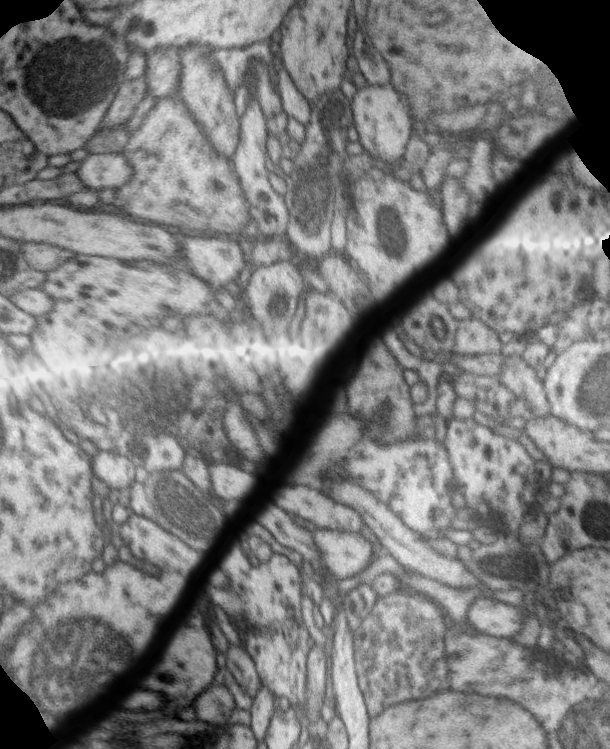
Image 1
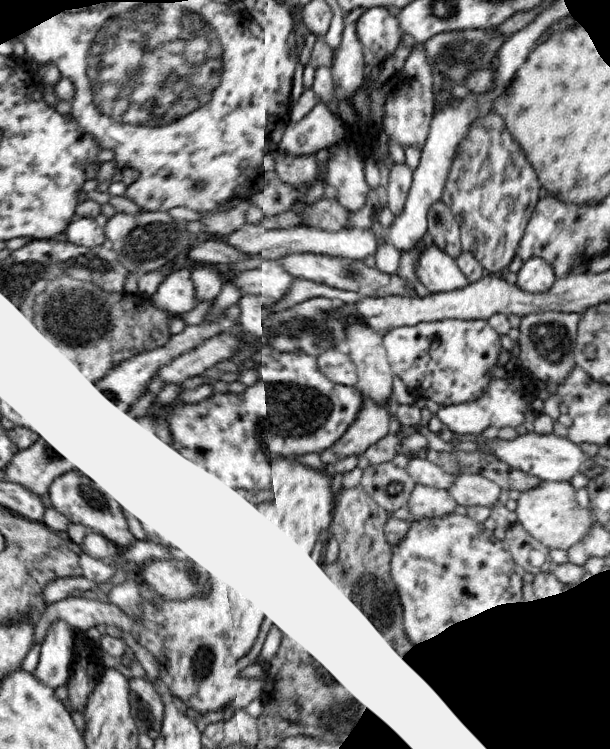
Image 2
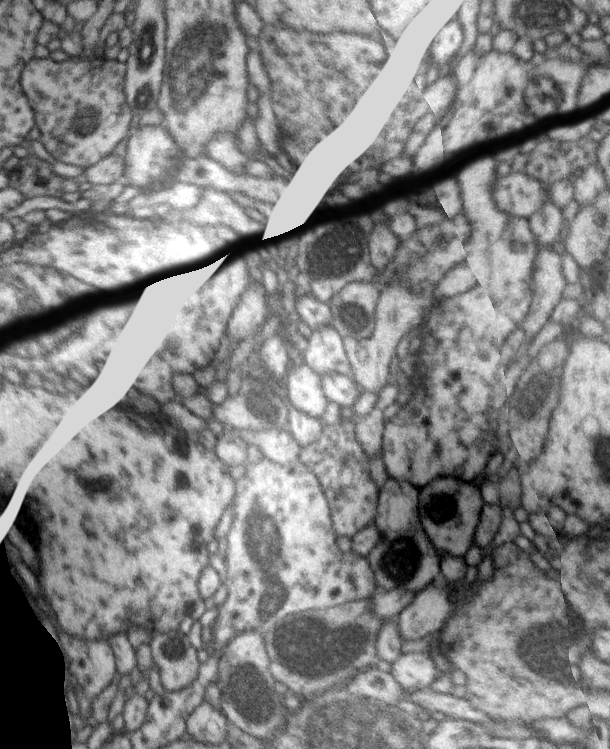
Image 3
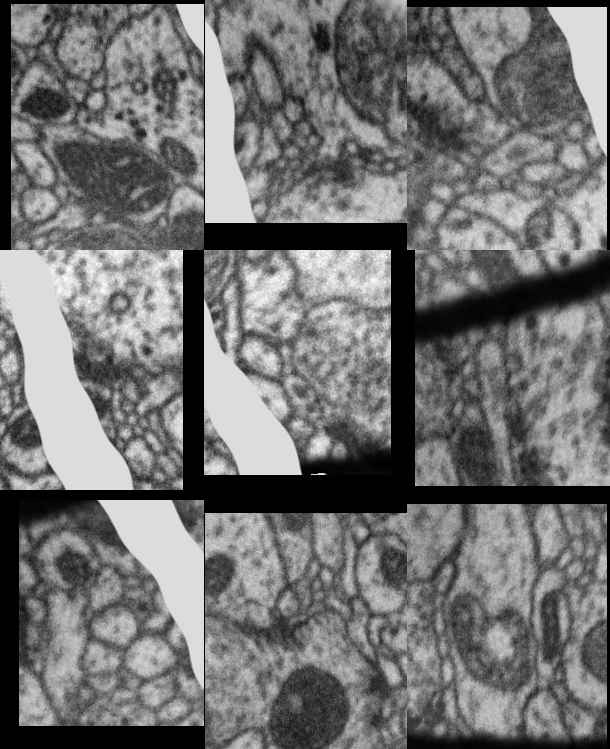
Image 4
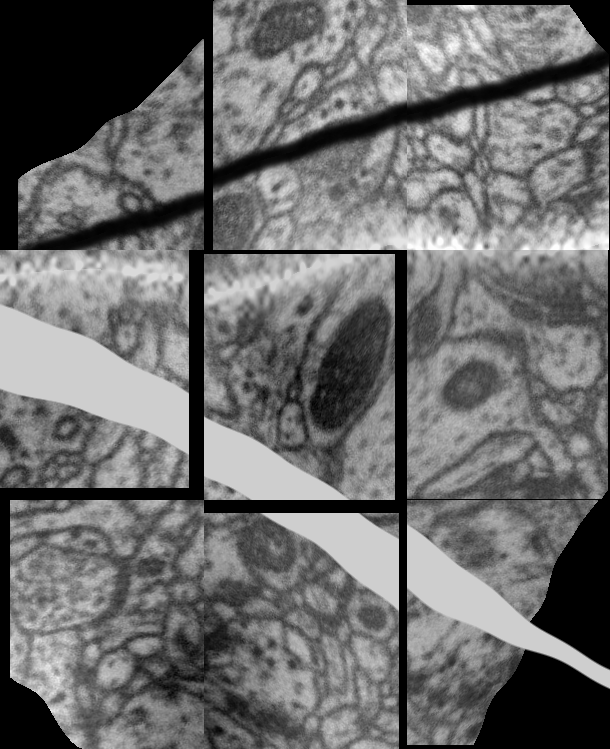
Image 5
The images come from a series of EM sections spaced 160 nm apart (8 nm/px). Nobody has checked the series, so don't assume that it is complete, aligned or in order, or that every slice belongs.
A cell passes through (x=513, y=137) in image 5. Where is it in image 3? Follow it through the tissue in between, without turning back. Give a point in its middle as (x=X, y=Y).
(x=538, y=647)

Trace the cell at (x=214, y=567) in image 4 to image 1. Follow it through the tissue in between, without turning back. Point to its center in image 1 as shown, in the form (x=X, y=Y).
(x=395, y=238)

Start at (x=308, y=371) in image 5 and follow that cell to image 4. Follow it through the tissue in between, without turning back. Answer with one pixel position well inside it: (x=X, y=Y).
(x=559, y=364)

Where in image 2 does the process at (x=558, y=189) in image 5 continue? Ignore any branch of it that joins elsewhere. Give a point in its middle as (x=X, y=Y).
(x=0, y=649)

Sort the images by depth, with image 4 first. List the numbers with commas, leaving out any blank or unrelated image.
4, 3, 2, 1, 5

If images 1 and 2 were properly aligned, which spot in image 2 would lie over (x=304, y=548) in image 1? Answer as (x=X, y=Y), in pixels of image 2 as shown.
(x=376, y=233)

